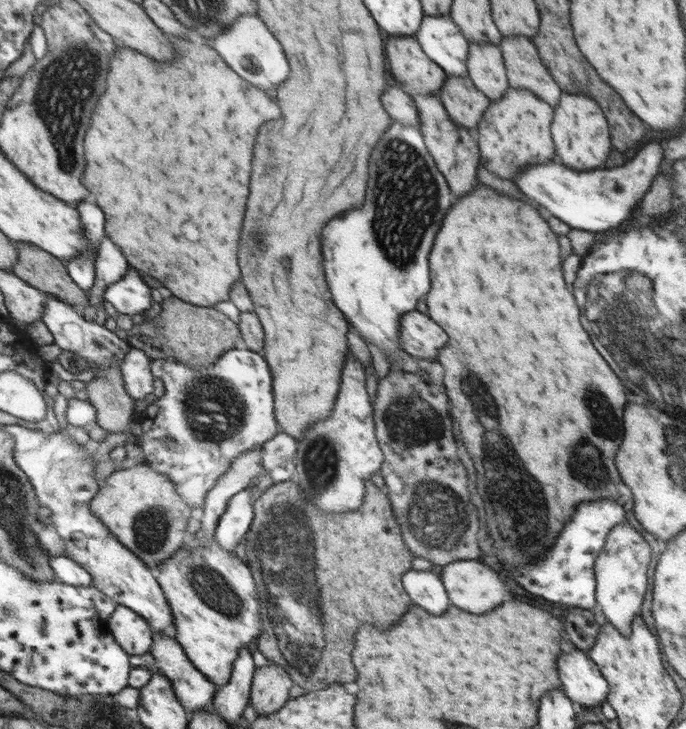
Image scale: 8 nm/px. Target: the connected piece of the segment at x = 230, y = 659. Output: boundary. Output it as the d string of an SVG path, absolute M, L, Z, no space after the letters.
M190 537L184 545L167 561L161 561L156 578L164 589L169 605L175 614L174 636L183 645L187 656L193 664L211 682L217 686L227 685L231 681L233 665L240 656L240 650L254 647L257 636L261 636L263 622L261 622L261 601L259 586L251 574L252 569L235 553L224 549L215 540L210 545L198 545L197 539Z

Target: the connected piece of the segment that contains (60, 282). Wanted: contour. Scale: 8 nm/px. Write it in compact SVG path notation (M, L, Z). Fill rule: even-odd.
M15 242L20 260L14 266L14 273L31 286L48 295L72 304L81 312L91 305L88 293L83 290L69 274L68 267L61 259L28 242Z

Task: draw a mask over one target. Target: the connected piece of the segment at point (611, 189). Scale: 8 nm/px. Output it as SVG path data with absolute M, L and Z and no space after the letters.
M657 141L648 142L627 163L608 169L575 170L553 159L521 169L513 182L529 200L543 206L571 229L600 233L616 228L637 212L651 186L651 178L659 172L661 149Z

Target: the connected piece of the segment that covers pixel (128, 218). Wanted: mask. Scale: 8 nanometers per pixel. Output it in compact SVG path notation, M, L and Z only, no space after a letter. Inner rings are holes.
M179 38L180 42L173 43L173 49L175 50L175 58L173 62L167 62L167 64L173 64L173 66L161 66L163 62L157 62L157 60L151 60L149 56L145 56L145 54L137 54L137 50L131 50L131 48L125 48L125 46L121 46L121 50L117 50L117 54L113 56L113 62L111 62L111 70L109 70L109 86L107 86L107 90L105 90L105 94L101 96L101 106L97 106L97 114L93 114L93 126L89 128L89 134L87 134L87 138L85 138L85 158L87 158L87 170L85 170L85 186L89 186L89 190L95 194L95 200L97 200L97 204L103 208L103 212L107 214L107 234L109 236L113 236L113 240L119 244L119 246L123 246L121 250L123 250L123 254L129 258L129 262L137 262L137 264L131 264L131 266L135 266L135 268L139 268L139 270L143 270L143 272L147 272L147 274L153 274L155 276L155 268L157 268L157 280L161 280L163 282L163 286L167 286L169 290L166 290L168 295L175 295L179 297L181 300L184 300L188 303L193 303L197 306L204 307L213 307L217 302L225 302L225 300L230 300L231 288L233 288L233 284L241 278L241 268L239 268L239 240L241 240L241 228L243 228L243 220L245 220L245 208L247 208L247 198L249 198L249 184L251 184L251 168L253 168L253 150L255 150L255 138L257 138L257 134L259 134L259 128L265 124L265 122L269 122L269 120L275 120L275 118L281 118L281 108L279 108L279 104L277 102L273 102L271 98L269 98L269 94L265 94L263 90L259 90L257 86L251 84L251 82L247 82L245 78L239 76L236 70L233 70L231 66L229 66L228 62L225 62L225 59L211 46L208 42L202 44L201 46L197 44L189 44L189 40L186 38ZM185 224L191 224L193 226L193 232L189 232L191 236L193 234L197 234L197 238L193 238L193 240L189 240L187 238L187 232L185 232Z

